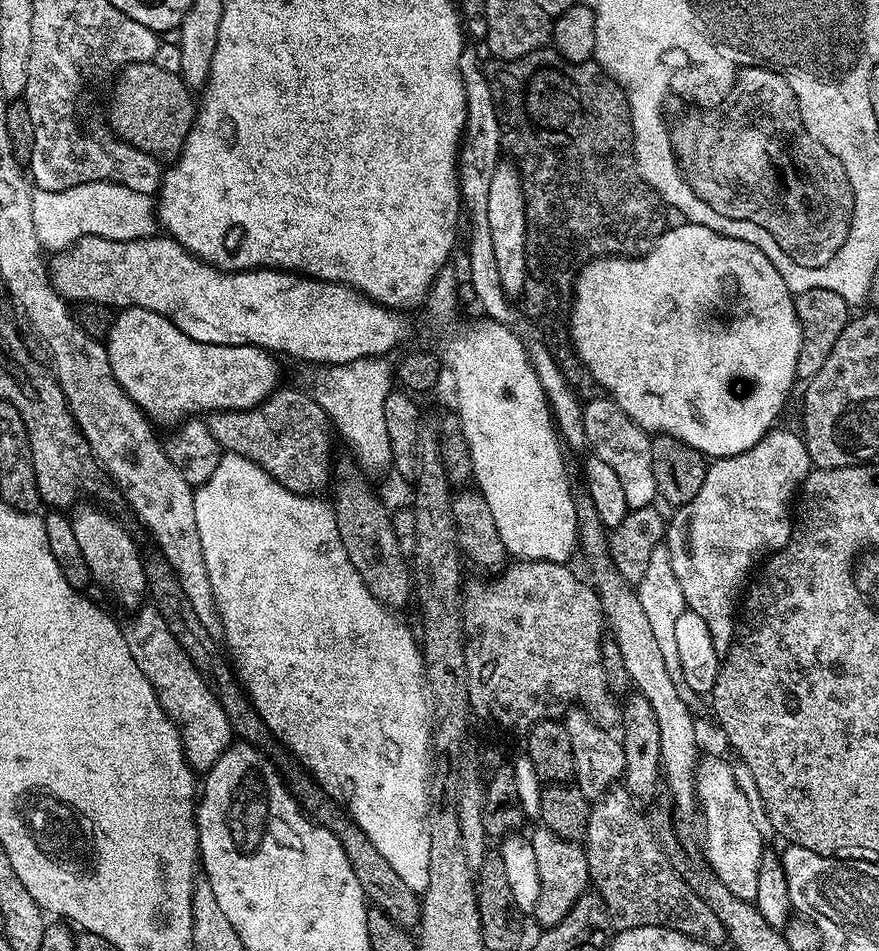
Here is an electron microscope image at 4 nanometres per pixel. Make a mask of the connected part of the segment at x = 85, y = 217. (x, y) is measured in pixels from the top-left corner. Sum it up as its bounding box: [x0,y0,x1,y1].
[32,180,158,254]

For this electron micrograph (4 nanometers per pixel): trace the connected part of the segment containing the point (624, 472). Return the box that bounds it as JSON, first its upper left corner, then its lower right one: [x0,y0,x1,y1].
[582,398,658,509]

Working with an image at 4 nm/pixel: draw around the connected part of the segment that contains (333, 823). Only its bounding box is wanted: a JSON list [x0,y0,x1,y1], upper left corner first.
[282,762,421,929]

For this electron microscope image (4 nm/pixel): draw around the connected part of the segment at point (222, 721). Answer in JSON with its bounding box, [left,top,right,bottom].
[123,606,234,773]

